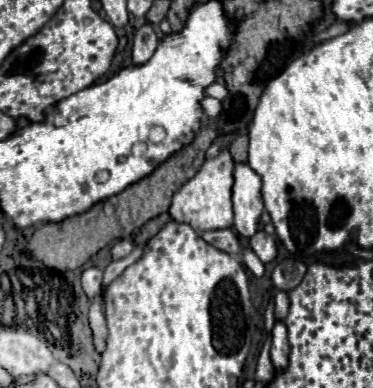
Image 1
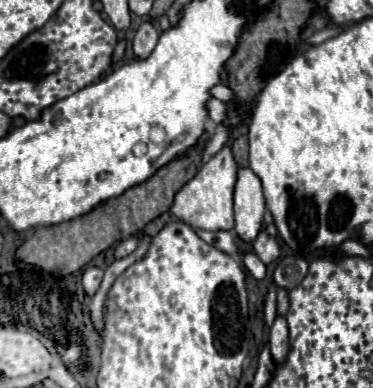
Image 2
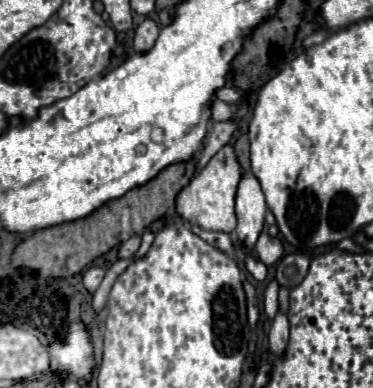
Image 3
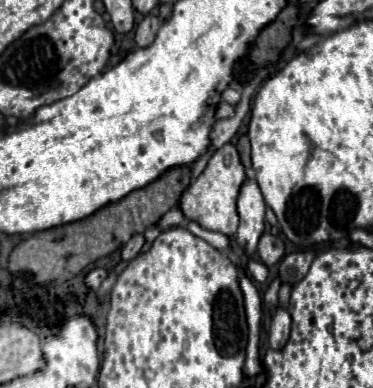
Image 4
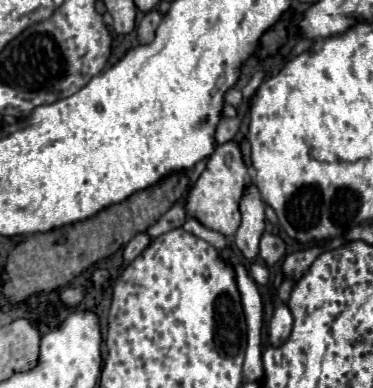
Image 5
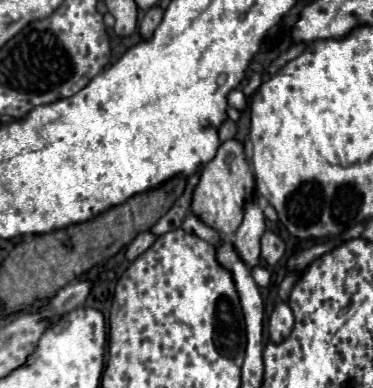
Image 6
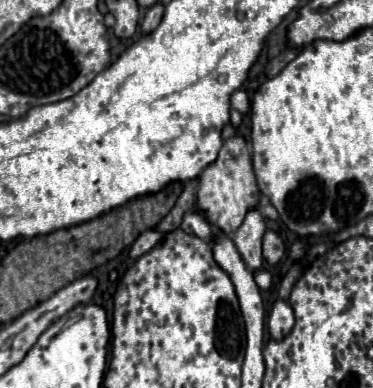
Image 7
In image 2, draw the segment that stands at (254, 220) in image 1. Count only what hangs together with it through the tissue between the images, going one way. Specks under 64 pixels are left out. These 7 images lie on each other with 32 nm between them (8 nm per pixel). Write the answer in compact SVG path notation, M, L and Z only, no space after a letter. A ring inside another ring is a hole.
M240 168L234 190L234 214L236 214L234 230L240 240L244 242L256 240L262 228L264 210L266 202L258 176L250 168Z

